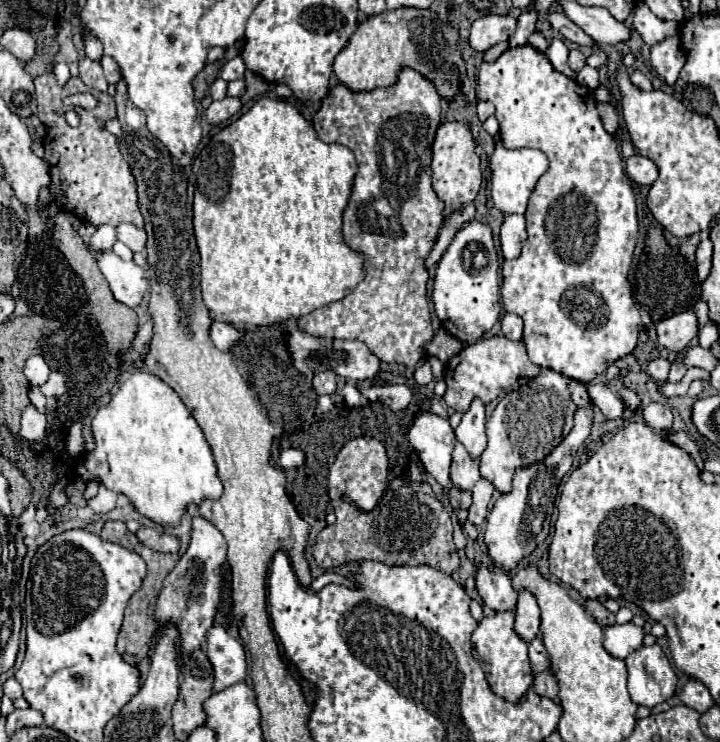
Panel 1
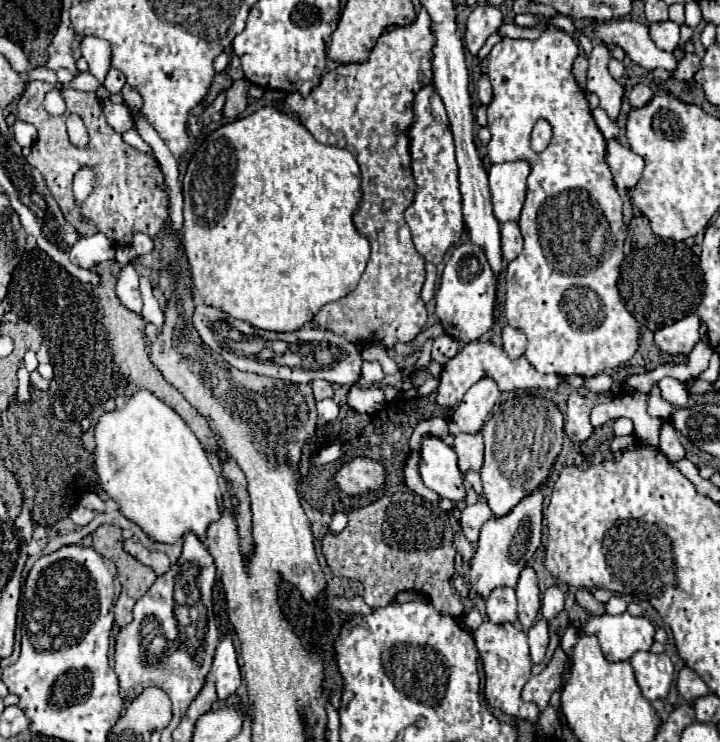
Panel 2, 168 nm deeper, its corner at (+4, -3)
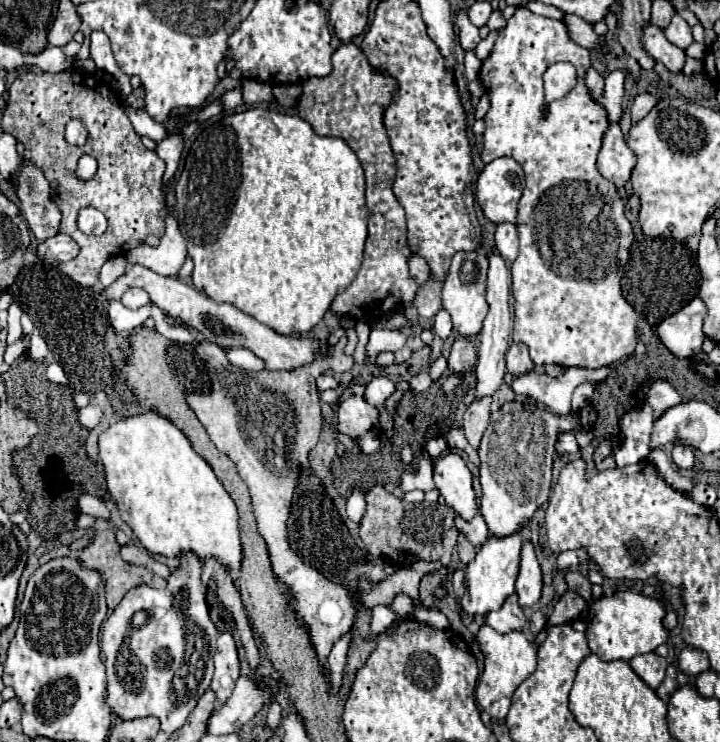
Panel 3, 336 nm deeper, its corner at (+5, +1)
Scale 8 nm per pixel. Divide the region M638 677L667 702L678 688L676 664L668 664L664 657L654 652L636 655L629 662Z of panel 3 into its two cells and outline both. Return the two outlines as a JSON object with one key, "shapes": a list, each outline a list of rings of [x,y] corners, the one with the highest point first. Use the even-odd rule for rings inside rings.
{"shapes":[[[[654,652],[636,655],[629,662],[630,667],[637,673],[638,677],[656,692],[656,689],[665,679],[668,661]]],[[[669,664],[665,675],[665,679],[663,679],[661,685],[656,689],[657,695],[660,699],[667,702],[671,695],[675,693],[675,690],[678,688],[677,683],[677,668],[676,664]]]]}

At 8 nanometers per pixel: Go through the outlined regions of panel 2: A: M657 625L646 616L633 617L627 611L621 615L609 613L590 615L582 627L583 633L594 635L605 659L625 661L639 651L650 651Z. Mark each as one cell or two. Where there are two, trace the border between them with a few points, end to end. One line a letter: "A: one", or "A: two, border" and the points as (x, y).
A: one

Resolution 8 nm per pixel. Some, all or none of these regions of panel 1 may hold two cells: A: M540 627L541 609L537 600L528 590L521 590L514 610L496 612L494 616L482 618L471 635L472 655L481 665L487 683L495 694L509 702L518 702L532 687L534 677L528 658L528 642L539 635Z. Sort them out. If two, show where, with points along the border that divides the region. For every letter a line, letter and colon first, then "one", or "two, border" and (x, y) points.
A: two, border (513, 610), (513, 630), (527, 643)

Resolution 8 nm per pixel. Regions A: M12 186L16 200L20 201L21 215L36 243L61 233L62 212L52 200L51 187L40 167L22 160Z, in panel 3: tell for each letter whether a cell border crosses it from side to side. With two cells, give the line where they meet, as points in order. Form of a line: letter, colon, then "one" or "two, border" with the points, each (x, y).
A: one

